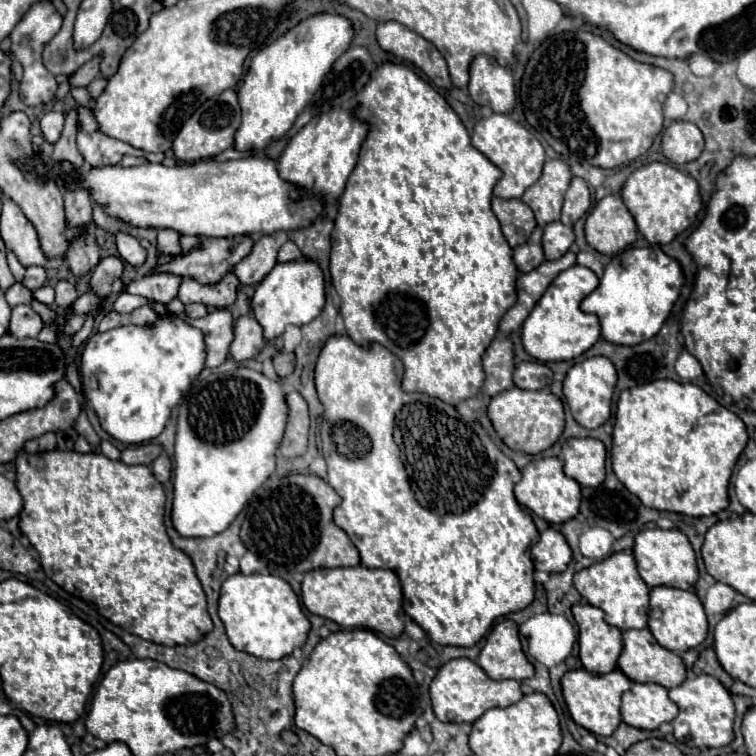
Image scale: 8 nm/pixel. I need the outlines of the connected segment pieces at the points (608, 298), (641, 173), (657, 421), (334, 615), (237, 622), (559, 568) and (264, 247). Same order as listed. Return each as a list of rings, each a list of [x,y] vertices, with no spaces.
[[[628,248],[610,260],[598,288],[582,300],[580,310],[598,316],[602,338],[606,342],[636,346],[658,334],[672,310],[672,304],[680,296],[682,284],[684,274],[674,258],[662,252],[660,264],[650,256],[650,248]]]
[[[650,162],[634,170],[620,190],[620,198],[636,220],[638,232],[650,244],[668,244],[688,226],[692,226],[702,208],[702,198],[698,194],[698,184],[692,176],[680,172],[678,168],[662,162]]]
[[[654,380],[624,390],[612,432],[612,470],[646,508],[700,518],[728,508],[728,482],[748,442],[742,420],[694,384]]]
[[[366,566],[352,568],[316,568],[308,570],[302,580],[302,602],[308,612],[334,620],[342,628],[368,628],[396,638],[404,630],[402,588],[392,570],[372,570]]]
[[[232,574],[224,580],[218,600],[218,616],[224,622],[230,644],[256,658],[280,660],[306,642],[310,622],[302,612],[290,584],[272,574]]]
[[[546,528],[540,534],[540,540],[538,540],[538,544],[532,546],[530,554],[534,560],[534,568],[548,572],[548,574],[564,572],[568,562],[572,560],[572,552],[570,552],[568,542],[554,528]]]
[[[256,236],[254,250],[248,258],[244,258],[240,264],[234,266],[234,274],[238,276],[240,284],[258,284],[274,266],[280,246],[270,236]]]

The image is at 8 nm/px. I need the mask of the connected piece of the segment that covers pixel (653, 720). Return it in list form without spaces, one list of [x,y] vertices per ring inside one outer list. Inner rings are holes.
[[[634,682],[632,688],[628,692],[622,694],[622,720],[632,726],[632,728],[640,728],[640,730],[656,730],[660,724],[670,722],[676,718],[678,714],[678,706],[668,698],[668,690],[660,684],[638,684]]]

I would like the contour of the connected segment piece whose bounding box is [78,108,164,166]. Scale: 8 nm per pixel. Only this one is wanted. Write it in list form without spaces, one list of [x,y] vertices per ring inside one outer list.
[[[78,108],[78,150],[84,156],[84,160],[90,166],[106,166],[106,164],[118,164],[122,156],[144,156],[149,162],[162,163],[164,153],[146,153],[132,148],[126,142],[114,140],[106,134],[102,134],[96,126],[96,120],[88,108]]]

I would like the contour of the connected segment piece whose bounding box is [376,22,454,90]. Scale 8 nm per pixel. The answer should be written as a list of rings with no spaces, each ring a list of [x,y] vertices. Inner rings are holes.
[[[382,22],[378,24],[376,36],[378,44],[386,52],[414,62],[438,88],[450,90],[454,86],[444,56],[436,50],[432,42],[424,40],[420,34],[408,30],[398,22]]]

